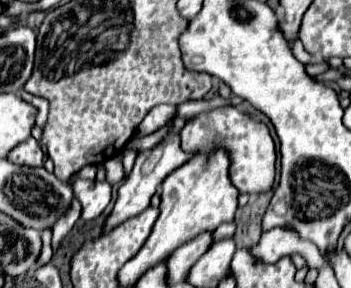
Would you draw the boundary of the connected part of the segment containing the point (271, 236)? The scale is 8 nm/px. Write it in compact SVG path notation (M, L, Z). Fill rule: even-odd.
M275 228L261 236L259 244L253 246L253 254L261 258L263 262L277 262L283 256L301 254L309 268L321 268L323 258L319 254L319 248L313 242L307 242L295 234L291 228Z

